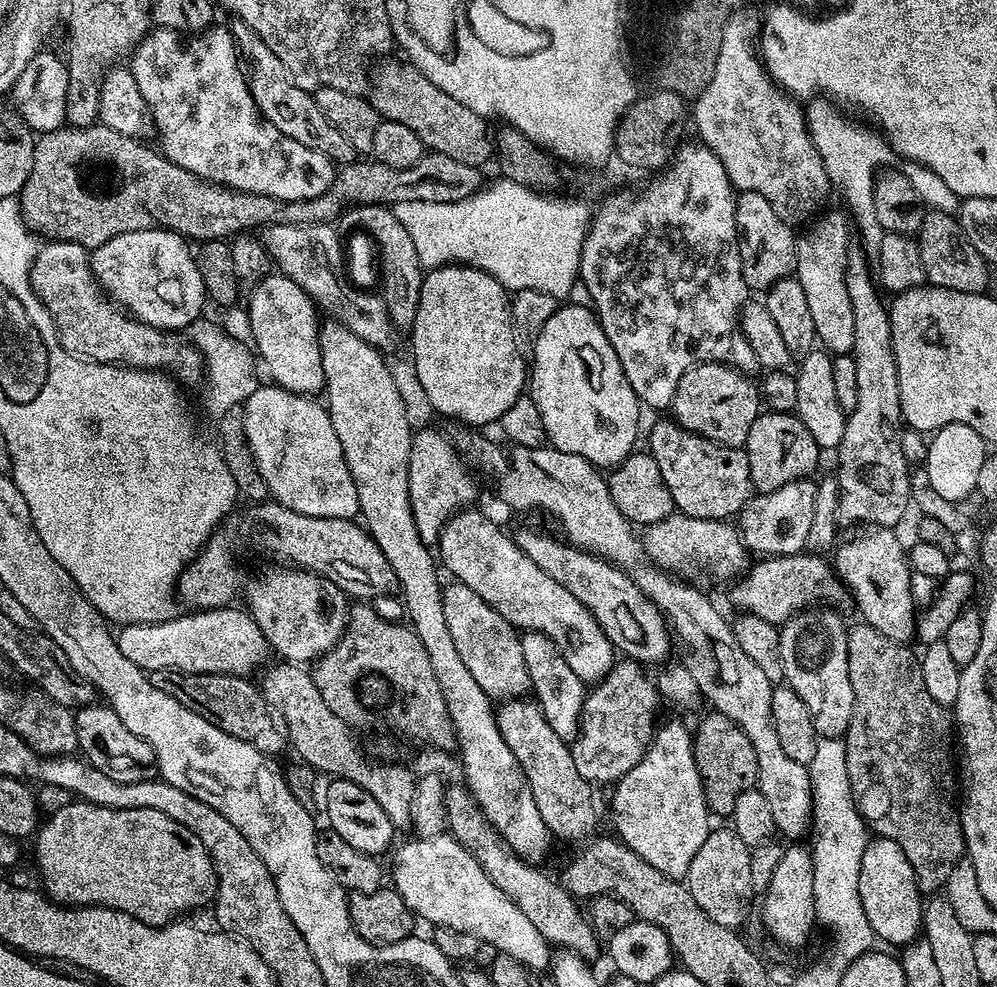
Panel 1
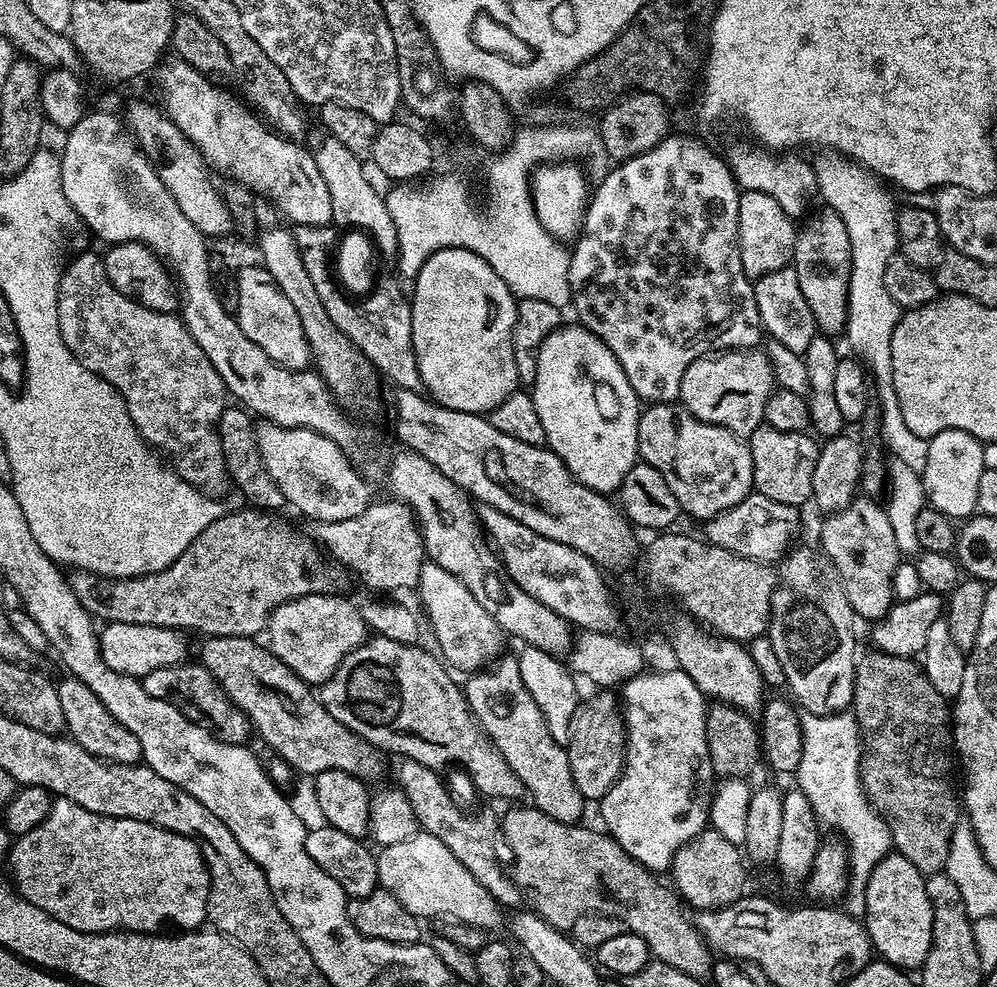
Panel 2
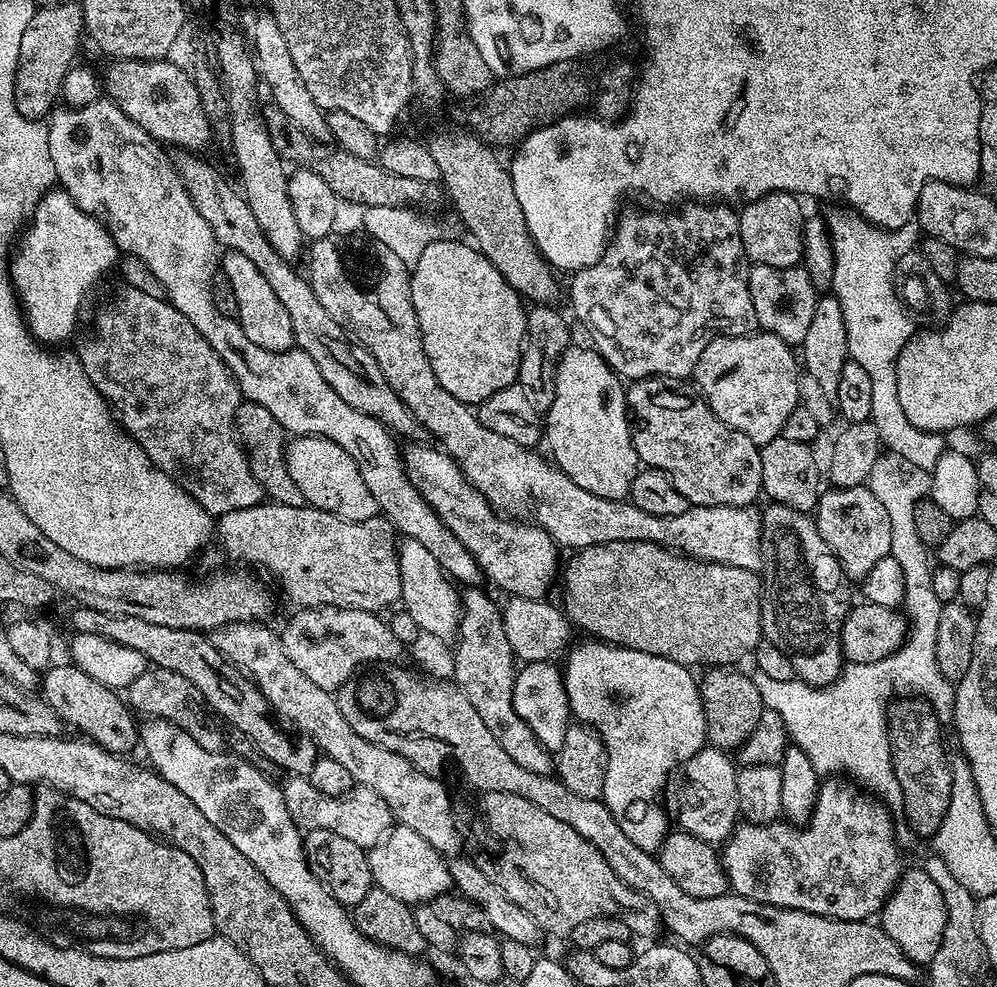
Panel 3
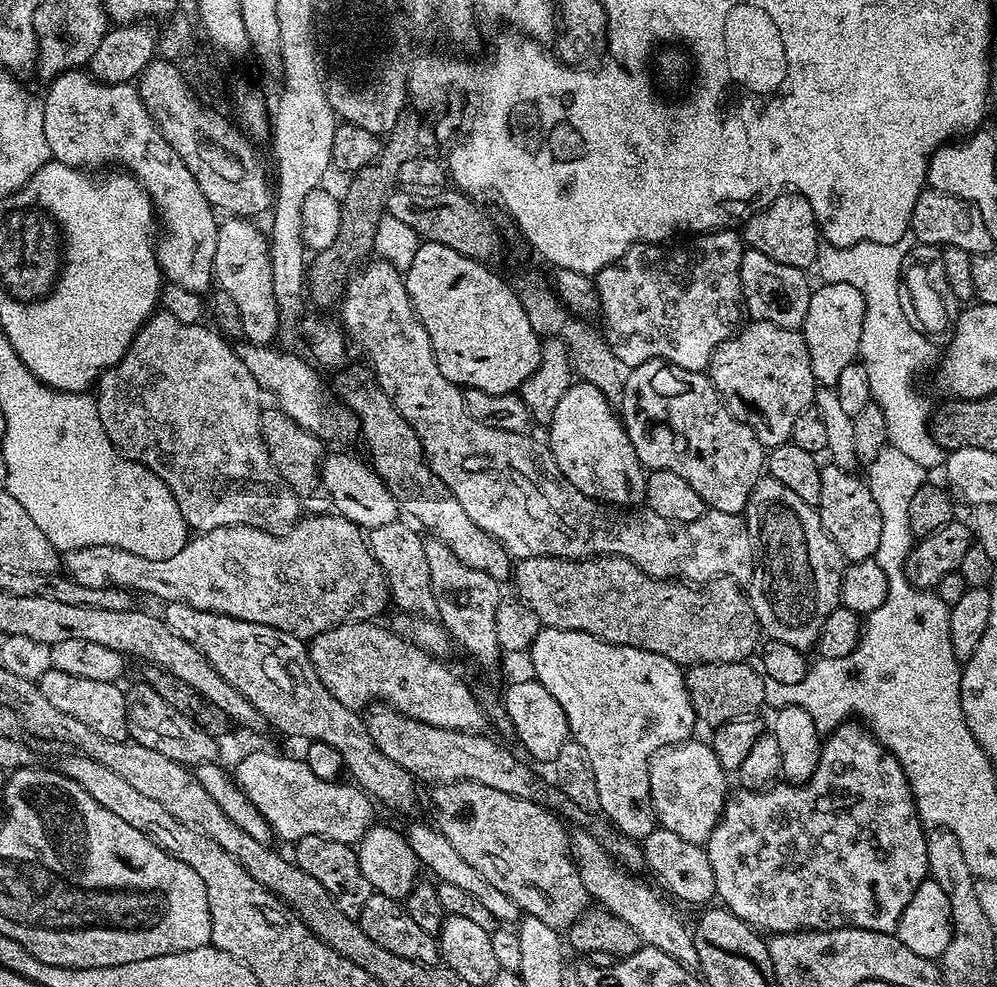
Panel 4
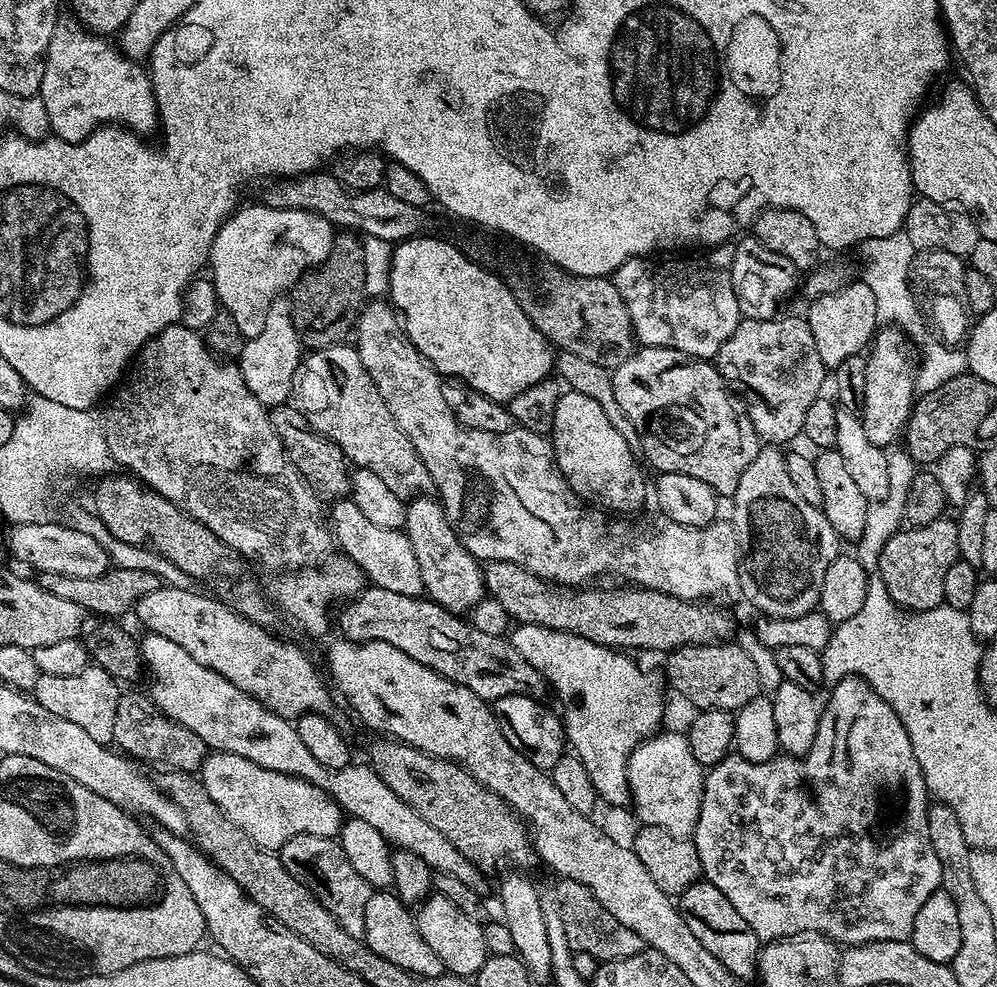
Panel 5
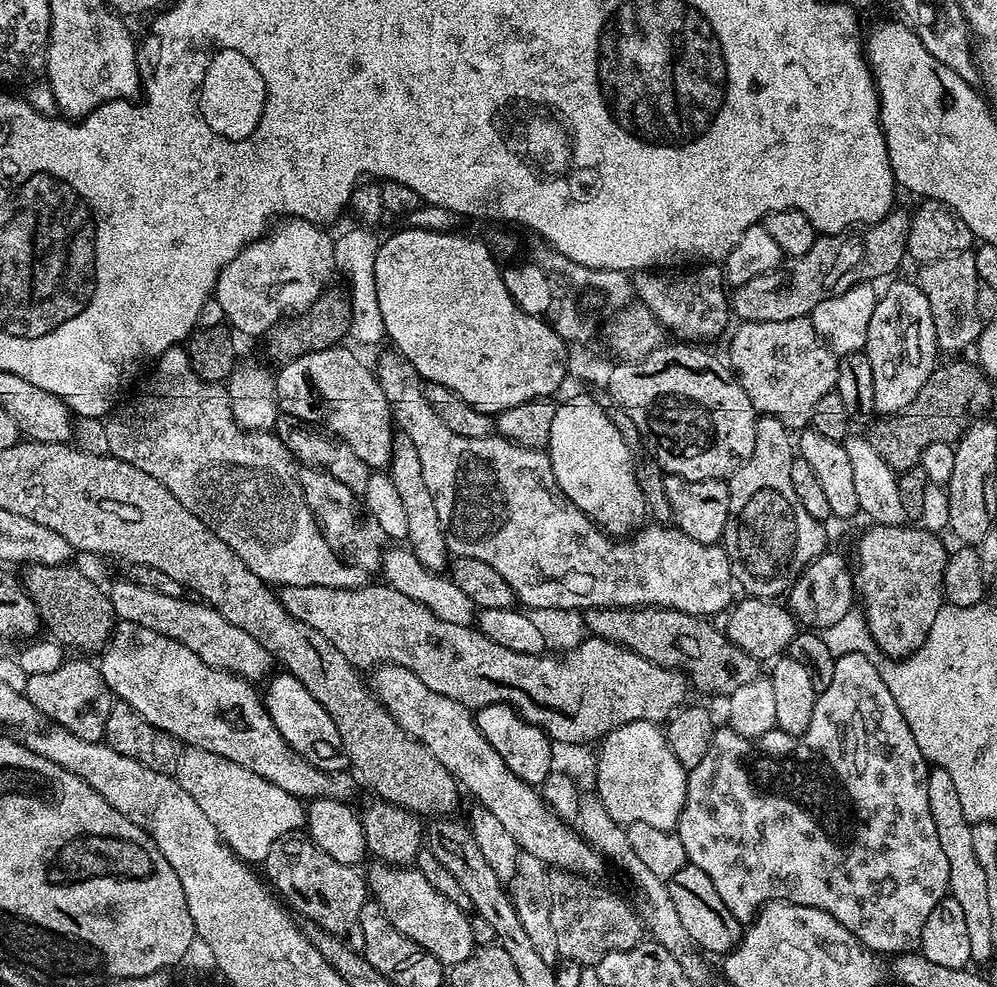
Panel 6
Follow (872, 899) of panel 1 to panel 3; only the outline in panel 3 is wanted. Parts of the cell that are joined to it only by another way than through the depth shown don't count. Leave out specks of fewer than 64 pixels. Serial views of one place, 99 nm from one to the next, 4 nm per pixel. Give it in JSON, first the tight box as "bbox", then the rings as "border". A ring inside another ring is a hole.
{"bbox":[878,867,946,966],"border":[[[909,867],[905,871],[890,898],[884,903],[878,923],[902,948],[902,954],[906,954],[906,958],[918,966],[927,966],[934,954],[938,954],[938,946],[942,946],[942,930],[946,930],[946,902],[942,902],[942,893],[923,867]]]}

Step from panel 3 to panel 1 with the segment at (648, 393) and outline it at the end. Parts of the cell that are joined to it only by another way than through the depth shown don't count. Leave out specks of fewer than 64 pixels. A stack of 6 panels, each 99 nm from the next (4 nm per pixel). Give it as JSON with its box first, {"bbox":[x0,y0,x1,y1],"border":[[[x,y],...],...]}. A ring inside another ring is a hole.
{"bbox":[647,430,754,521],"border":[[[680,430],[677,433],[677,436],[666,437],[660,444],[659,434],[652,432],[647,445],[649,449],[657,447],[652,450],[658,470],[662,470],[662,482],[666,482],[666,490],[670,490],[675,511],[681,516],[703,520],[727,521],[735,517],[754,495],[747,454],[739,448],[716,444],[692,432]]]}

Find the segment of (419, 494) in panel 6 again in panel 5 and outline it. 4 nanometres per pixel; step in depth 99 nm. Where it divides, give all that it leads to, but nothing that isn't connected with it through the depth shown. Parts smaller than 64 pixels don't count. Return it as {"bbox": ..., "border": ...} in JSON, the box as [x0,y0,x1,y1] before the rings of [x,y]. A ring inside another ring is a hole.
{"bbox":[402,494,485,614],"border":[[[425,494],[407,501],[406,522],[402,531],[410,538],[410,546],[414,546],[414,558],[418,558],[418,568],[422,570],[427,599],[440,604],[447,612],[457,614],[467,613],[478,601],[485,599],[484,569],[481,561],[474,559],[470,550],[462,546],[439,499]]]}

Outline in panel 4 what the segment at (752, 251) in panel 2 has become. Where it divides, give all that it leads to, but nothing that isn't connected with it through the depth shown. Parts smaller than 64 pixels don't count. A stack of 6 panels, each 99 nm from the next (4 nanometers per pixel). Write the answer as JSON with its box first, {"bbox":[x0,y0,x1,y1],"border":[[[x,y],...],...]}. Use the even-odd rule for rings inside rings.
{"bbox":[742,190,822,270],"border":[[[785,190],[778,198],[774,198],[774,202],[747,217],[742,224],[742,239],[748,248],[758,250],[758,254],[766,254],[766,258],[774,258],[774,262],[782,262],[782,266],[794,266],[805,270],[815,265],[818,246],[822,243],[820,227],[816,225],[814,210],[810,210],[810,202],[806,202],[806,198],[799,192],[791,190]]]}

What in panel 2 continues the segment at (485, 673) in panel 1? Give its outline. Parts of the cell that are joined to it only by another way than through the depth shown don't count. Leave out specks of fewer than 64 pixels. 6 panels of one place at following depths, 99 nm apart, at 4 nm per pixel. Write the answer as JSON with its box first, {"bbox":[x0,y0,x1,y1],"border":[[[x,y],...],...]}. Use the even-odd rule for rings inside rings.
{"bbox":[415,562,506,674],"border":[[[426,562],[420,567],[415,591],[420,592],[420,604],[428,615],[432,636],[440,647],[439,655],[449,669],[463,674],[479,672],[481,668],[489,667],[505,651],[506,633],[500,629],[498,622],[494,622],[494,618],[490,618],[490,614],[486,614],[478,598],[474,598],[474,594],[470,594],[470,590],[466,590],[466,586],[462,586],[454,574],[450,574],[450,570],[442,570],[442,566]]]}

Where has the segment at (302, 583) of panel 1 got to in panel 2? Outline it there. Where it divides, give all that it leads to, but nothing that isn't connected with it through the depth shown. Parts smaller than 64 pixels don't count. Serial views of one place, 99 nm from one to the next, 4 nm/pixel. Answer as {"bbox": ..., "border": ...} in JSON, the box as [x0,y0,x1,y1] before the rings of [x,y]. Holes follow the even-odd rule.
{"bbox":[267,591,370,686],"border":[[[315,591],[308,596],[299,596],[296,600],[287,600],[284,604],[278,605],[268,619],[267,647],[271,648],[283,664],[290,666],[290,670],[294,670],[298,678],[313,686],[325,684],[334,674],[334,670],[338,670],[342,658],[346,658],[346,654],[350,654],[359,644],[364,643],[370,632],[369,627],[364,624],[361,609],[340,595],[344,594]]]}

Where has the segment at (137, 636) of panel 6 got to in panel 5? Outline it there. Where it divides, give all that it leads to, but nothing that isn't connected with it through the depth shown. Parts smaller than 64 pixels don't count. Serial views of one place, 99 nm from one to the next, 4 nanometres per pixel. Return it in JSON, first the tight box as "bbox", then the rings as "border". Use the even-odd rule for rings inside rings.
{"bbox":[139,634,488,893],"border":[[[155,634],[145,637],[145,640],[139,641],[139,645],[150,676],[152,672],[152,703],[171,720],[180,722],[182,726],[198,734],[198,738],[202,738],[209,749],[242,755],[258,766],[266,766],[266,770],[278,770],[282,774],[310,781],[332,796],[336,805],[351,819],[367,822],[399,849],[418,854],[422,862],[431,866],[433,873],[454,874],[454,878],[466,882],[466,886],[474,891],[487,893],[488,880],[484,877],[487,875],[462,855],[454,842],[446,838],[446,834],[434,830],[434,826],[430,826],[430,822],[426,822],[422,814],[406,806],[406,802],[402,802],[402,798],[398,798],[398,794],[394,794],[394,790],[390,790],[390,786],[386,786],[386,782],[378,778],[371,763],[353,762],[345,768],[335,770],[322,766],[322,762],[318,762],[318,758],[314,758],[310,750],[306,750],[293,721],[274,714],[250,694],[238,690],[234,682],[226,682],[222,674],[194,662],[194,658],[190,658],[190,654],[182,650],[182,646],[170,642],[170,638]]]}

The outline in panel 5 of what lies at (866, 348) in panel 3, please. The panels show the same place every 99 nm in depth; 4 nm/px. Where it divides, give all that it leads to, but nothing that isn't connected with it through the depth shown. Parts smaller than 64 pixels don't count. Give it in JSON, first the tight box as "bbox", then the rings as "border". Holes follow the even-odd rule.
{"bbox":[862,234,968,394],"border":[[[897,234],[866,240],[862,245],[864,251],[864,276],[862,283],[870,286],[874,294],[874,302],[878,302],[877,321],[891,322],[896,328],[910,338],[911,343],[924,353],[919,353],[918,367],[915,369],[915,391],[923,394],[936,390],[950,378],[962,376],[968,372],[968,353],[956,346],[949,346],[941,342],[931,331],[926,330],[926,320],[922,315],[916,297],[908,283],[908,271],[912,269],[914,249],[903,235]],[[886,320],[886,321],[884,321]],[[925,328],[925,332],[924,332]]]}

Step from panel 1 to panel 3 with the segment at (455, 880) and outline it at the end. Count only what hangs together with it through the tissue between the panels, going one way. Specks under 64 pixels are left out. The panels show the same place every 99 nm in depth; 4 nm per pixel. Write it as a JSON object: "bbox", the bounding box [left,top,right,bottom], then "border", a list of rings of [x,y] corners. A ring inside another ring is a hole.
{"bbox":[367,827,453,906],"border":[[[393,827],[375,848],[367,849],[367,853],[373,885],[386,890],[386,894],[394,898],[402,898],[402,902],[413,906],[427,904],[436,897],[453,891],[448,860],[438,850],[434,850],[426,838],[414,834],[414,830]]]}

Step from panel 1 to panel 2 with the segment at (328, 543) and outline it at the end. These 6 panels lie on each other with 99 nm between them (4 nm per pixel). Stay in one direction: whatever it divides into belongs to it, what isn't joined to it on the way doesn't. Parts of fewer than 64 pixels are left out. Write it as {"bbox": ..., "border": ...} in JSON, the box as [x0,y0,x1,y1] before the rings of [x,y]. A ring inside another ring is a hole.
{"bbox":[67,506,344,637],"border":[[[244,506],[241,512],[225,511],[222,518],[218,518],[214,522],[210,522],[210,526],[206,526],[206,530],[202,530],[202,534],[198,534],[198,538],[194,538],[194,542],[190,542],[190,546],[186,546],[186,550],[182,550],[180,557],[174,562],[170,562],[170,566],[166,566],[166,570],[161,572],[151,572],[145,576],[131,576],[130,578],[110,578],[109,576],[99,576],[93,572],[81,572],[72,570],[67,573],[70,590],[74,594],[74,598],[78,598],[78,602],[82,602],[82,606],[97,621],[113,624],[114,622],[130,622],[131,624],[145,624],[146,626],[162,626],[163,628],[179,628],[186,634],[192,632],[201,632],[201,637],[210,636],[251,636],[259,637],[267,629],[268,619],[275,608],[284,604],[287,600],[296,600],[299,596],[308,596],[311,592],[317,590],[335,593],[344,584],[343,576],[335,572],[335,567],[327,568],[324,565],[325,557],[322,555],[321,549],[317,546],[313,539],[303,536],[300,532],[295,532],[290,525],[284,520],[279,520],[279,515],[273,514],[268,510],[261,510],[255,506]]]}

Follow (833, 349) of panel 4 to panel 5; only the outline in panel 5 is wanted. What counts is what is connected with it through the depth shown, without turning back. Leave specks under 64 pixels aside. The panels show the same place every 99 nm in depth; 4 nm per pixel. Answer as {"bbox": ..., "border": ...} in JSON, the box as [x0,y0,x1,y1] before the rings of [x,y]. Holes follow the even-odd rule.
{"bbox":[806,282,878,370],"border":[[[849,282],[843,284],[838,290],[827,292],[821,296],[815,297],[811,301],[812,304],[806,311],[806,319],[810,326],[810,334],[814,334],[814,346],[818,346],[818,354],[822,358],[825,369],[835,370],[842,362],[846,362],[846,358],[854,358],[861,355],[871,345],[873,337],[878,331],[878,302],[874,302],[874,294],[870,290],[870,286],[866,286],[862,282]]]}

